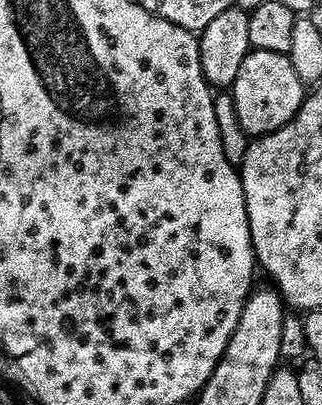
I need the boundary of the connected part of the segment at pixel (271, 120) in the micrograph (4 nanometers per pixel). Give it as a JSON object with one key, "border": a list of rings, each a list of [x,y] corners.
{"border":[[[252,49],[246,55],[246,59],[242,59],[242,68],[238,71],[238,75],[230,87],[230,92],[234,99],[234,111],[238,115],[238,123],[242,123],[249,138],[255,139],[265,137],[267,133],[278,131],[278,127],[290,123],[290,119],[299,111],[300,105],[305,99],[306,86],[300,81],[286,53]]]}

